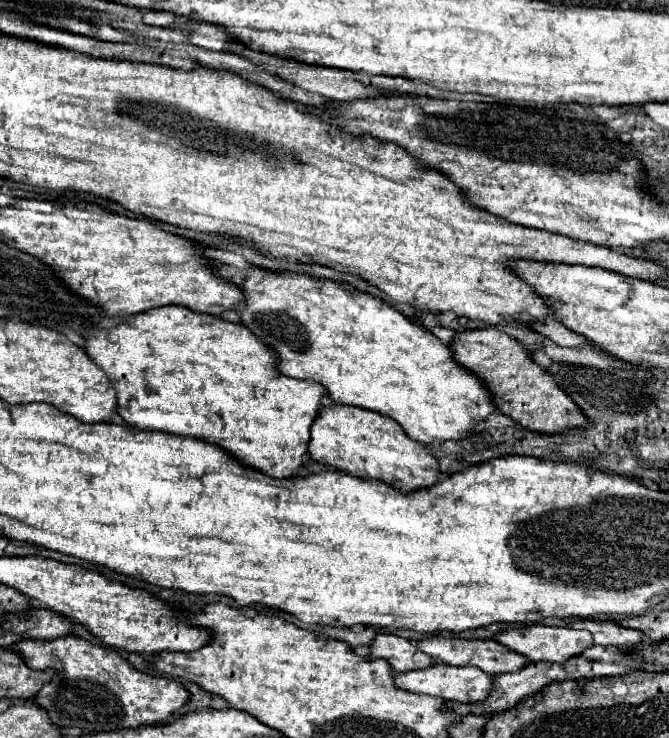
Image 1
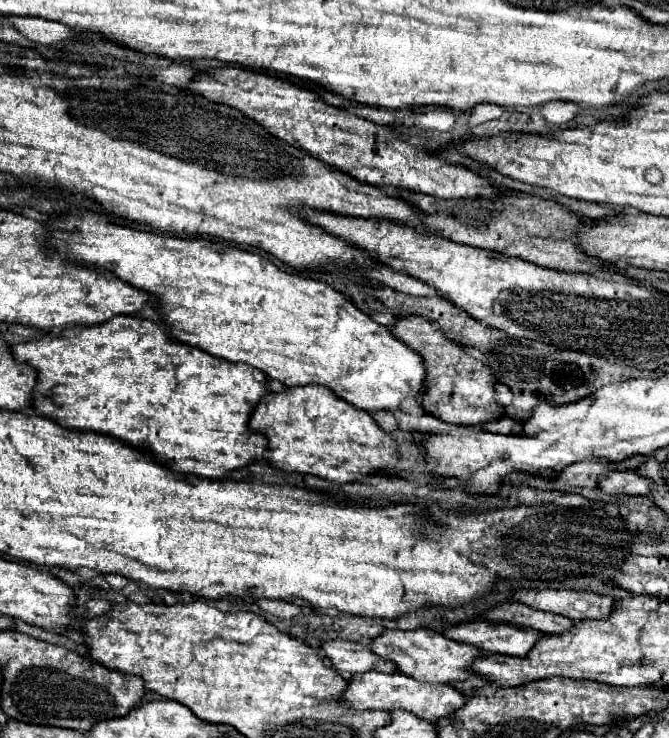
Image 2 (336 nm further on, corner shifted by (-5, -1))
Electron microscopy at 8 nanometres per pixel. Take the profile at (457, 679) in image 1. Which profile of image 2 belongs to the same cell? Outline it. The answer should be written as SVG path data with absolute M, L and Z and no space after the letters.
M376 670L352 676L346 696L342 696L342 700L358 710L398 710L402 708L402 710L410 710L412 714L418 714L424 720L440 720L444 716L454 714L466 704L466 696L450 684L428 684L428 682L410 678L402 672L384 674Z

